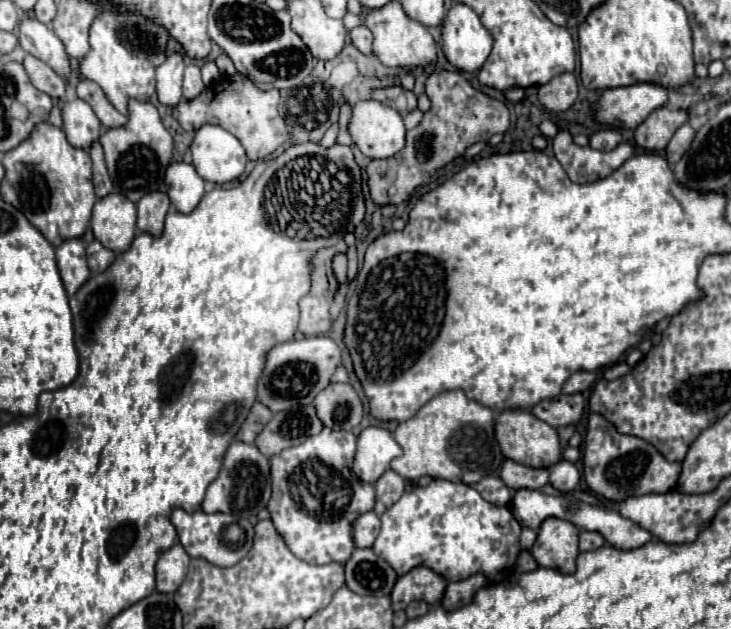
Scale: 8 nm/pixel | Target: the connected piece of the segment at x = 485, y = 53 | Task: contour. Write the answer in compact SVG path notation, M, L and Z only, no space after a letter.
M456 4L454 8L448 10L442 26L442 50L452 66L464 72L478 72L482 64L488 60L492 46L494 46L492 34L484 28L484 24L480 22L478 14L472 8L468 8L466 4Z

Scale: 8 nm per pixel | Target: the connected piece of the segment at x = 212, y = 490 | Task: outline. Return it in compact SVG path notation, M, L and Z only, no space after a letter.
M232 442L224 454L222 468L216 480L208 486L202 510L204 512L230 512L234 516L256 516L270 500L270 466L268 458L254 446L244 442Z

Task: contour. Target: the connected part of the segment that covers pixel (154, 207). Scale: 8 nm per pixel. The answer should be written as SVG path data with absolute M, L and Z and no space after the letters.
M162 192L146 194L138 204L138 230L152 236L160 236L164 230L164 218L170 210L170 198Z

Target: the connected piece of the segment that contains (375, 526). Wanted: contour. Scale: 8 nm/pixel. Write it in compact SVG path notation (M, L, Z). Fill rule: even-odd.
M366 512L354 522L354 540L358 548L370 548L380 532L380 518L376 512Z

